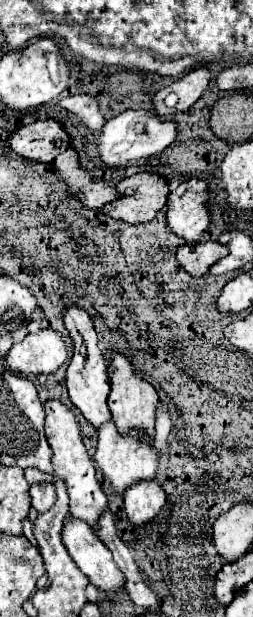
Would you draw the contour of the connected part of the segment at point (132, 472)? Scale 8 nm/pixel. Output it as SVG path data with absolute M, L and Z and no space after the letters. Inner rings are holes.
M108 420L106 426L98 430L98 446L96 446L94 460L98 468L104 472L104 476L110 480L112 488L116 488L116 492L120 494L134 482L154 478L154 472L158 468L156 446L152 442L142 442L140 438L142 434L136 434L136 430L132 430L132 434L120 434L112 420Z

